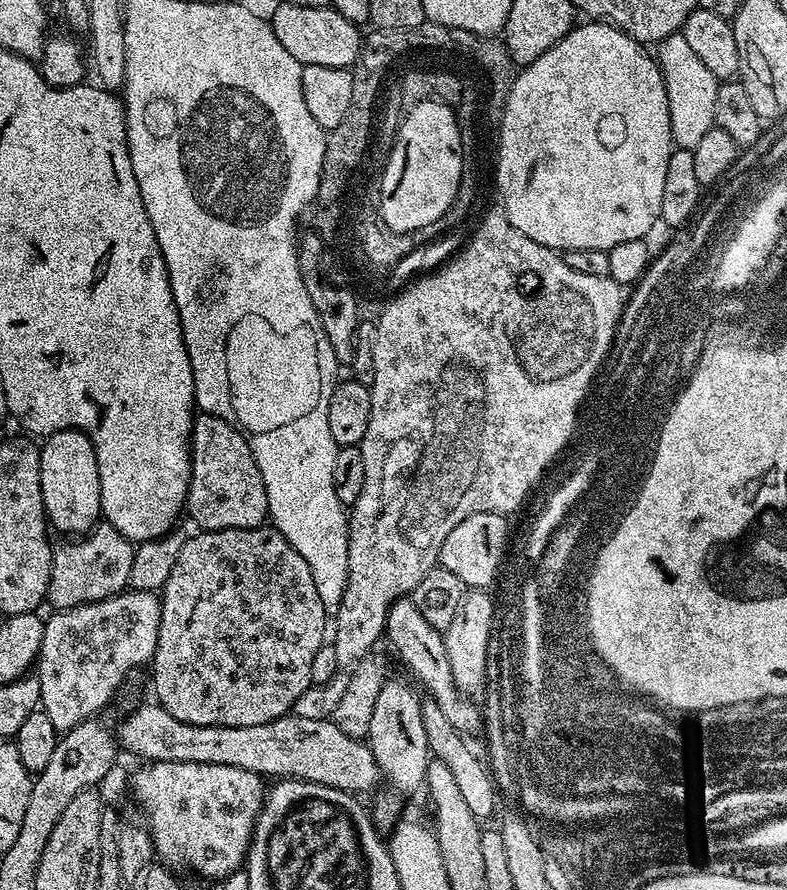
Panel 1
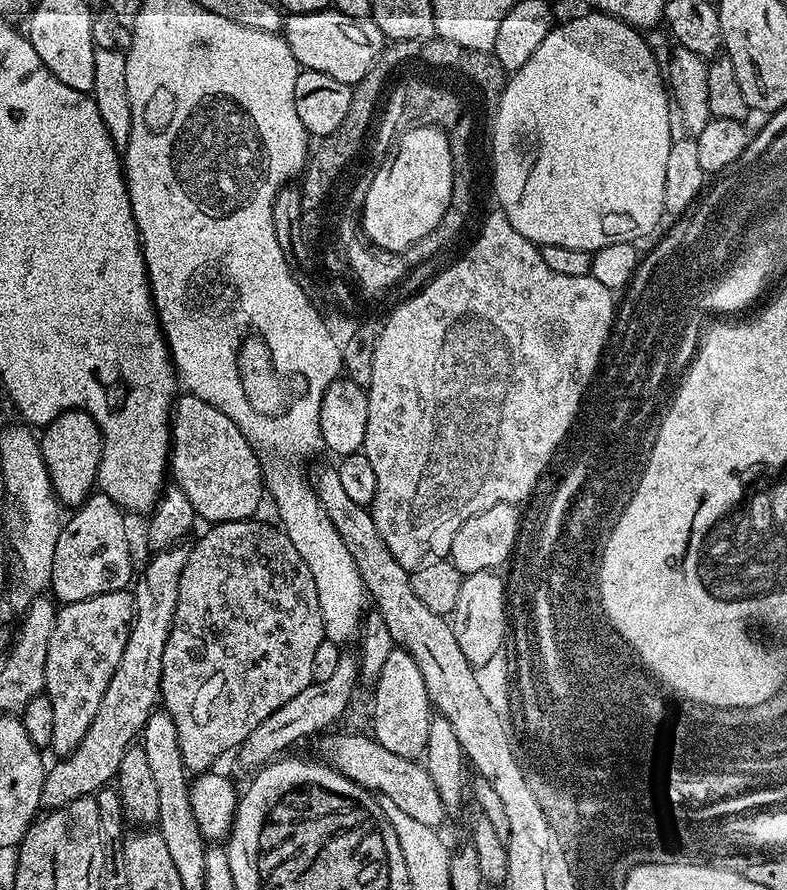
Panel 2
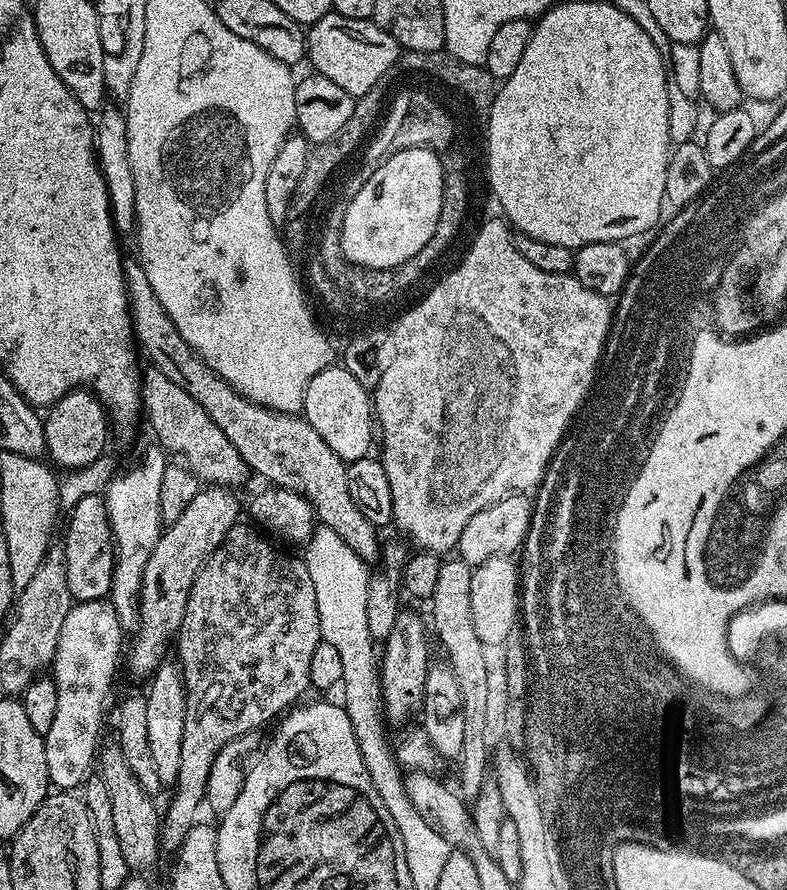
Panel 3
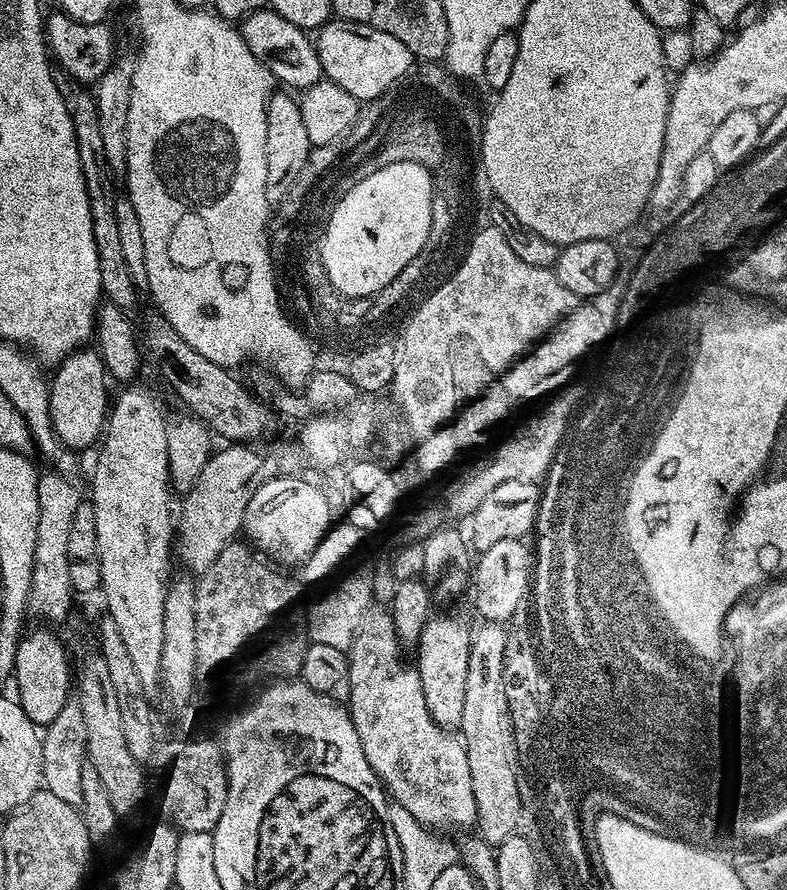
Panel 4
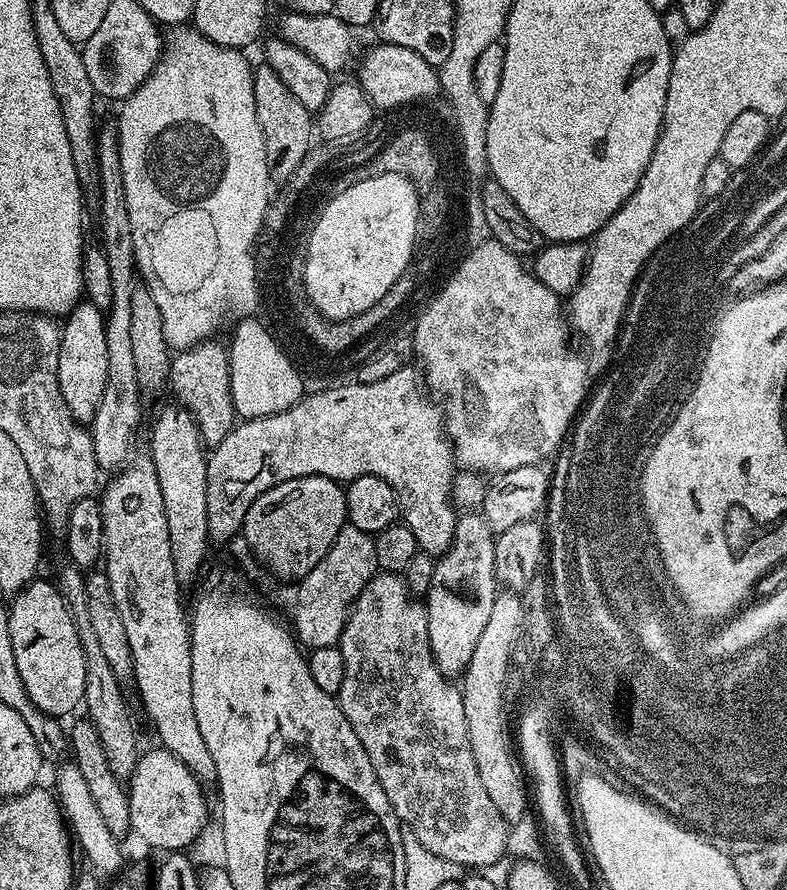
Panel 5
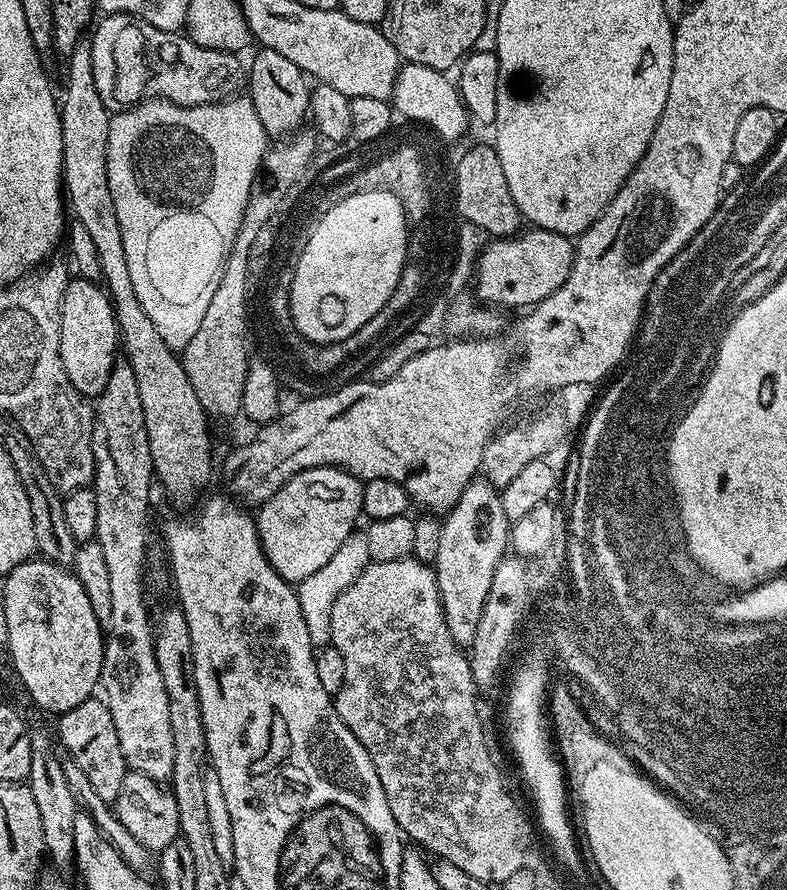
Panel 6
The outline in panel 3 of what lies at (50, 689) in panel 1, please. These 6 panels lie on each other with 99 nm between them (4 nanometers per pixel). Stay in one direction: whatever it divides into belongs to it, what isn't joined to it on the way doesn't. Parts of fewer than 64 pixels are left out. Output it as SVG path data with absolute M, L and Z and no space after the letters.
M108 598L73 603L70 614L62 621L58 646L50 665L50 675L58 690L58 707L50 730L42 734L48 782L57 789L79 789L97 763L104 703L112 692L116 663L122 660L120 643L124 644L125 640L126 630L118 622L118 614Z

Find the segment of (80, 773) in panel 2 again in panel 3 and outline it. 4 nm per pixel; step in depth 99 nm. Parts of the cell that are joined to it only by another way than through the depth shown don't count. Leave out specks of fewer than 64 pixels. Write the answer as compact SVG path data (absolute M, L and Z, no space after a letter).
M204 486L198 494L194 494L192 502L186 506L185 513L172 524L167 525L162 531L154 551L146 562L143 571L142 590L139 602L139 626L134 630L133 640L129 641L124 664L129 672L142 680L151 677L156 668L165 659L166 648L171 645L175 634L179 632L182 618L185 617L186 602L189 600L189 592L193 586L193 580L200 572L200 568L208 561L208 555L224 541L224 537L241 519L240 504L236 501L235 491L219 486Z

